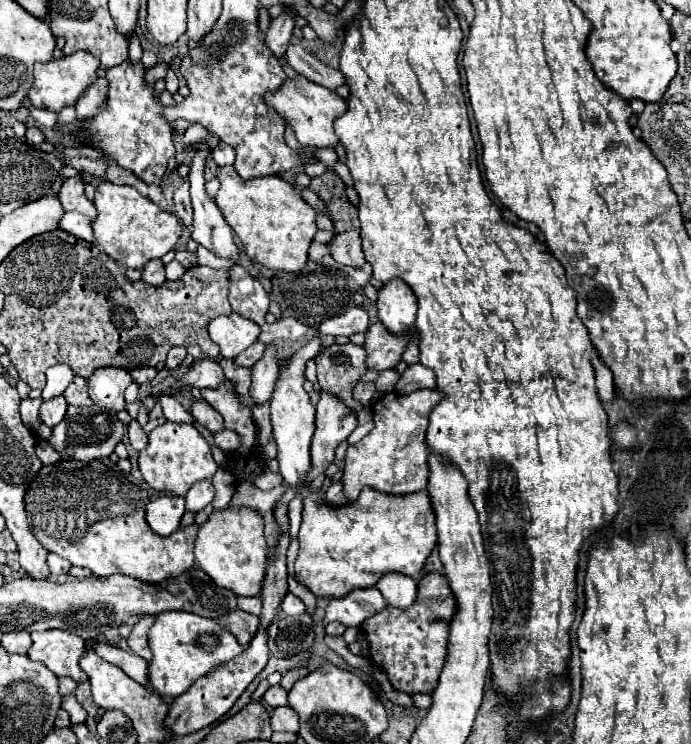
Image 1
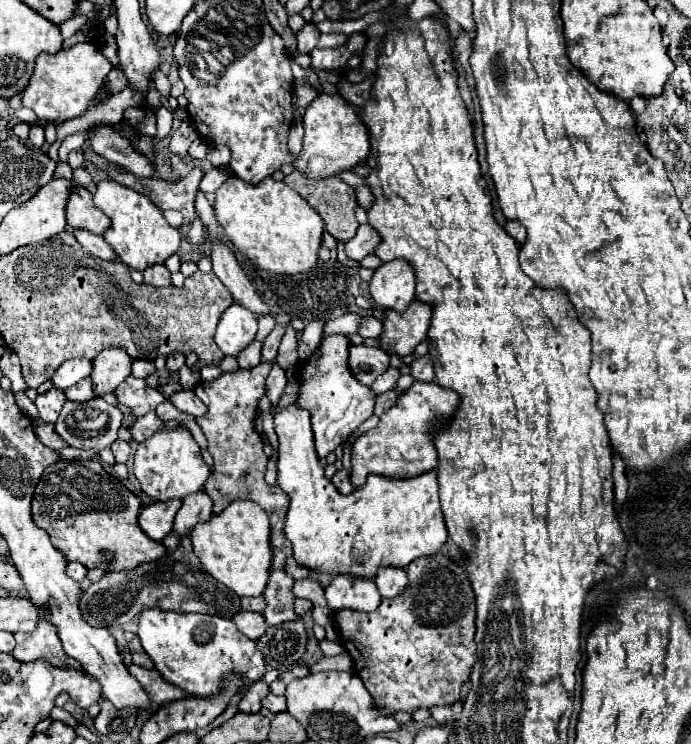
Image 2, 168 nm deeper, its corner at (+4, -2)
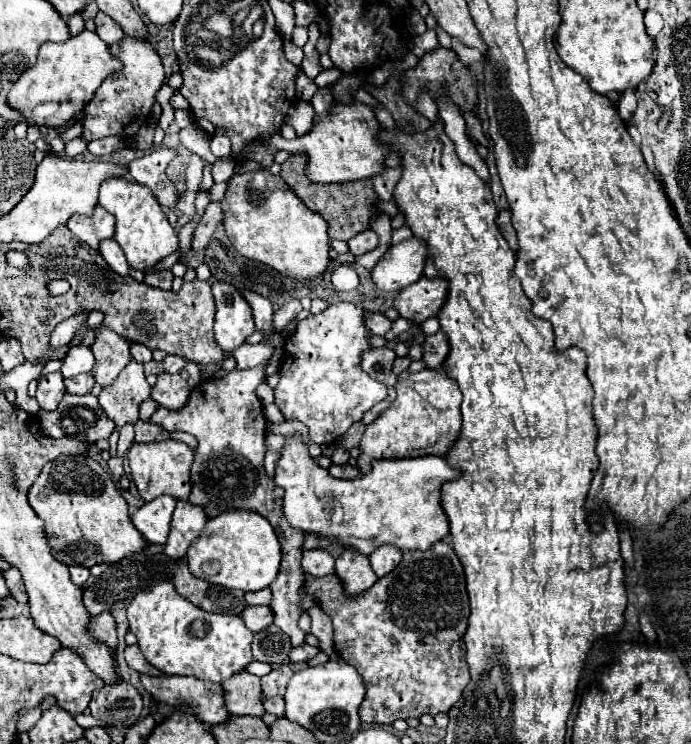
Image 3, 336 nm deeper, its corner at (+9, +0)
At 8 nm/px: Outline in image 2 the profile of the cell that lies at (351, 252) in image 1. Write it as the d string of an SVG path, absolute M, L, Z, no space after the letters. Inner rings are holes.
M361 224L357 234L345 244L345 252L349 258L353 260L363 260L367 254L373 254L377 244L381 242L379 234L375 234L375 230L367 224Z

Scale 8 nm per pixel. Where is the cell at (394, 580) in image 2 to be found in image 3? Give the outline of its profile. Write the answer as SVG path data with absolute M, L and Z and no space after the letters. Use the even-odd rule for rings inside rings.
M382 546L378 548L376 552L372 552L370 556L370 564L372 564L372 570L378 578L390 574L396 566L398 566L398 560L402 558L402 554L396 550L396 548L390 548L390 546Z

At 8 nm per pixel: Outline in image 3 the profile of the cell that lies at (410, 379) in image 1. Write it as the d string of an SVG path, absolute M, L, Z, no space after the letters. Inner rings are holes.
M436 332L432 336L426 338L424 342L424 354L422 354L422 362L426 364L426 368L434 370L434 368L440 368L446 354L448 354L448 340L442 332Z

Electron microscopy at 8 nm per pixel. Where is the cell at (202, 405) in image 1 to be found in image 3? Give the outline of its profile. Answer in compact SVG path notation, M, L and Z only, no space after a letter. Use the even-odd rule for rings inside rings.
M160 374L156 386L152 388L152 400L156 400L160 406L178 410L186 406L186 400L190 396L188 382L180 374Z

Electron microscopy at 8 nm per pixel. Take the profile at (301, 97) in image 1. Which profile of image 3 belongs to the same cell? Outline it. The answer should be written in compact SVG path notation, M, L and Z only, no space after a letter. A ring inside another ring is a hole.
M352 100L350 104L334 102L326 116L314 116L312 128L308 134L284 140L282 136L274 136L272 144L278 150L288 150L292 154L308 154L306 176L312 182L332 184L332 182L348 182L348 180L366 180L384 170L384 158L388 148L376 142L376 132L380 124L374 118L374 112L368 104Z

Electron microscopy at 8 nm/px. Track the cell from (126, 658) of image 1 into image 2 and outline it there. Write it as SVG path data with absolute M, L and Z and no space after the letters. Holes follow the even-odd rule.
M131 664L127 668L129 668L131 676L135 676L137 682L143 686L143 690L149 694L149 700L155 706L163 706L163 704L169 704L169 702L191 696L185 690L179 690L175 684L165 682L155 668L153 670L143 670L141 666L135 666L135 664Z

